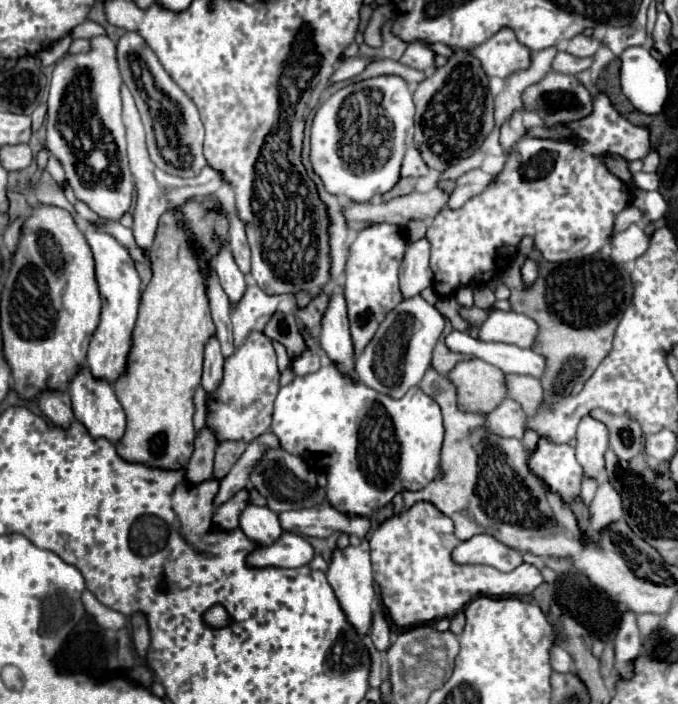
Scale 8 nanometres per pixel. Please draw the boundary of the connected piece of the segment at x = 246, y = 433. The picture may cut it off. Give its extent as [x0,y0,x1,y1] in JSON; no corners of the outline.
[205,332,279,442]

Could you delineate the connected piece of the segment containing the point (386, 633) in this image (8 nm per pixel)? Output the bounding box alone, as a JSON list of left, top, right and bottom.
[371,614,391,652]

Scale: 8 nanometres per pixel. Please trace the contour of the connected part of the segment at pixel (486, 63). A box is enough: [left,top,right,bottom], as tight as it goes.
[471,28,529,78]

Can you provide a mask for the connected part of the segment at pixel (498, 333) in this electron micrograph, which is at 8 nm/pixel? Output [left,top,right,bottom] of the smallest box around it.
[479,310,537,348]

